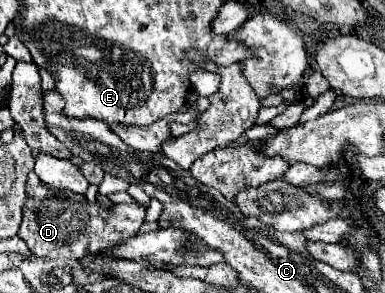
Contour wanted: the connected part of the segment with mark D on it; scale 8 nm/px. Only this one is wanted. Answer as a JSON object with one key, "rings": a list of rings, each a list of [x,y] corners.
{"rings":[[[35,173],[27,177],[27,201],[23,205],[23,221],[19,227],[19,237],[27,243],[29,251],[39,257],[67,257],[83,259],[99,253],[127,237],[139,233],[145,221],[145,207],[141,205],[113,205],[109,209],[101,207],[97,201],[87,201],[85,195],[71,197],[63,191],[53,191],[45,187]]]}

